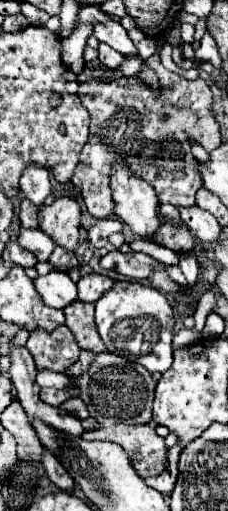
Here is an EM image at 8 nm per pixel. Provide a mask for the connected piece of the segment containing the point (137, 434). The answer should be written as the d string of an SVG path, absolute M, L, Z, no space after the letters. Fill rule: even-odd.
M147 424L139 426L113 426L87 430L81 434L83 440L109 440L123 446L133 460L133 466L141 478L157 476L167 472L167 446L165 438L157 436Z

